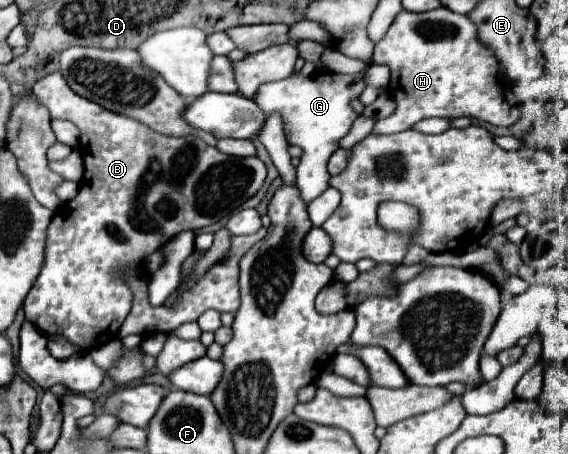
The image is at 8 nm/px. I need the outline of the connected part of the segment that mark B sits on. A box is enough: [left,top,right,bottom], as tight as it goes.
[23,71,267,351]

